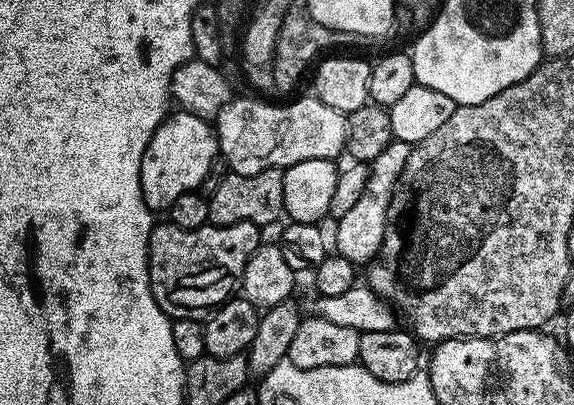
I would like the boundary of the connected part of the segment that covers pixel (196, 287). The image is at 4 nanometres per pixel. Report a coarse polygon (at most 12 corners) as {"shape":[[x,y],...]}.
{"shape":[[153,224],[152,296],[173,319],[239,290],[261,226]]}

